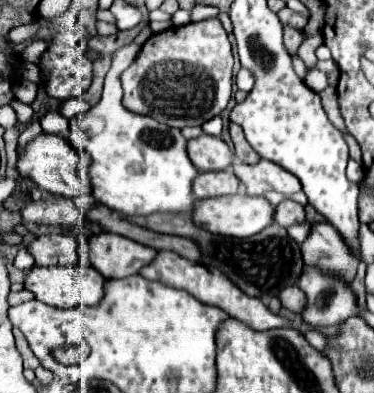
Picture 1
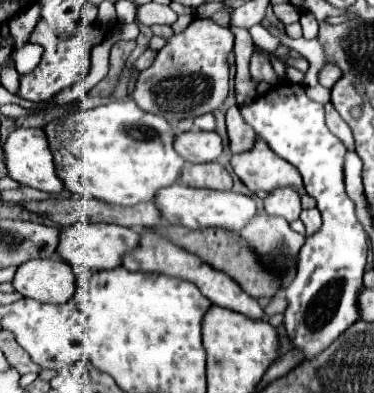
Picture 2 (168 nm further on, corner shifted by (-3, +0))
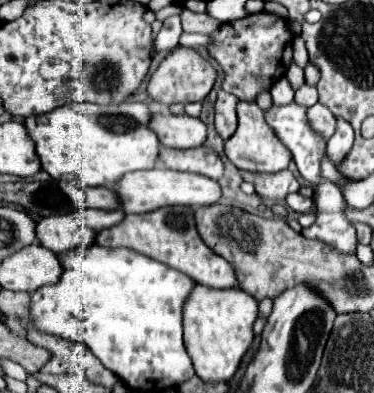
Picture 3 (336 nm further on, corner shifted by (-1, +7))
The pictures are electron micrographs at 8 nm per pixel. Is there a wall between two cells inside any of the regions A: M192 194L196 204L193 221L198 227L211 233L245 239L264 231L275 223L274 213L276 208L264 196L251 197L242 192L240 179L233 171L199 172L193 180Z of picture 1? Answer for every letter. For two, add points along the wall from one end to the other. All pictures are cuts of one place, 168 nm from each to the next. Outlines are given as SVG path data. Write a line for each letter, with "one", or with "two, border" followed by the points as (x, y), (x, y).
A: two, border (241, 191), (239, 190), (235, 194), (212, 196), (196, 200)

